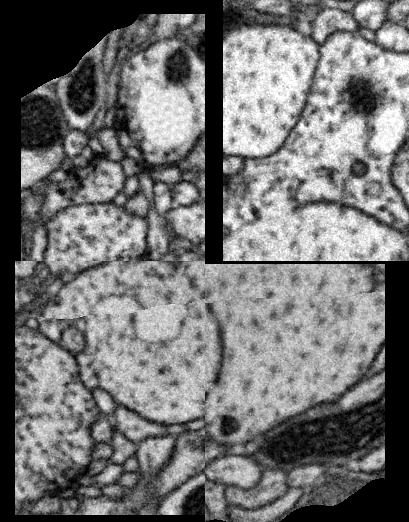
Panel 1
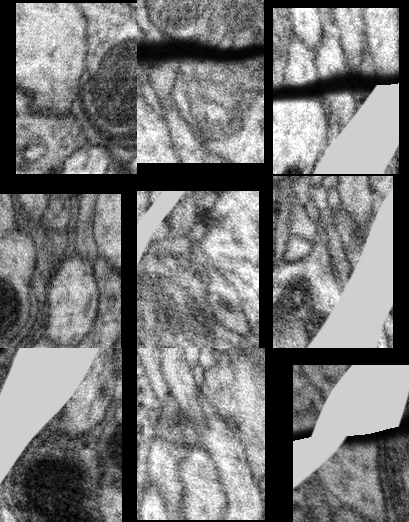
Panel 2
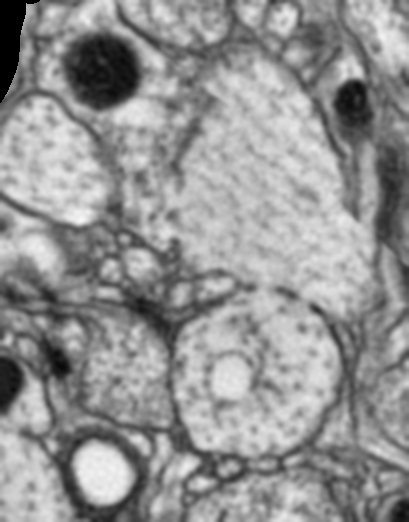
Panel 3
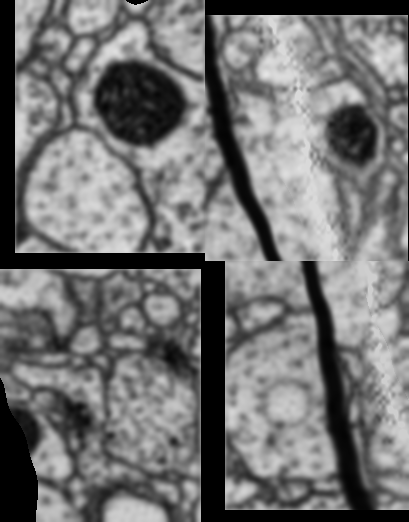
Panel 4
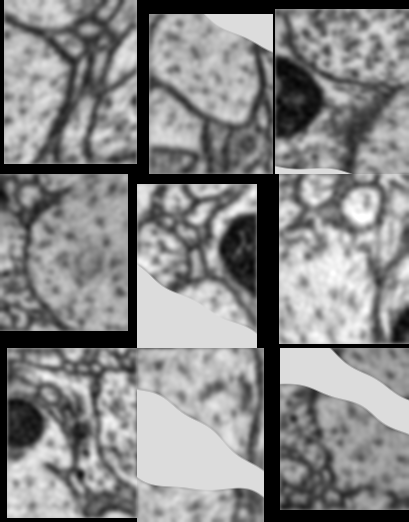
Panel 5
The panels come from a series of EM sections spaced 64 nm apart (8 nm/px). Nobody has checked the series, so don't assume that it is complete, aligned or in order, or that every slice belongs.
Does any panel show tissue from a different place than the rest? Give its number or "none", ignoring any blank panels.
2

